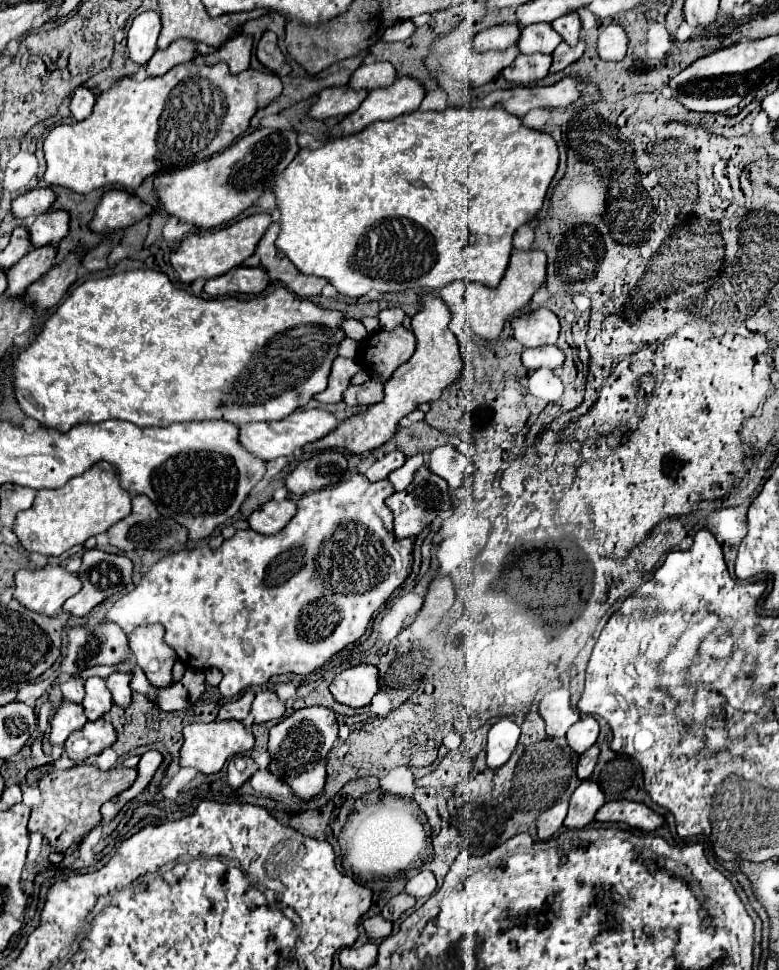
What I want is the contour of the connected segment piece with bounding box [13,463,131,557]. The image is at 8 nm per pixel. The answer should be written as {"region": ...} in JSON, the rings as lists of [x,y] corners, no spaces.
{"region":[[[95,463],[83,475],[77,475],[59,489],[41,489],[33,505],[17,513],[13,533],[27,555],[39,553],[45,557],[59,557],[73,545],[85,543],[89,537],[105,533],[111,525],[125,519],[131,511],[131,497],[119,487],[119,479],[107,463]]]}

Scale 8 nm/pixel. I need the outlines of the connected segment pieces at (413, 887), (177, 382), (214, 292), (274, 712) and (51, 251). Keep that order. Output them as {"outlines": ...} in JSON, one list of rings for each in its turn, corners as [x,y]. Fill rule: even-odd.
{"outlines":[[[[419,871],[413,879],[409,879],[409,883],[405,885],[405,893],[413,895],[413,897],[429,897],[433,891],[437,889],[437,881],[435,875],[431,871]]],[[[135,269],[135,271],[125,271],[125,273],[117,273],[117,275],[109,275],[109,277],[103,277],[103,279],[89,279],[85,283],[81,283],[77,289],[73,289],[73,293],[55,309],[53,315],[47,317],[43,329],[37,333],[37,337],[29,343],[27,349],[23,349],[15,363],[13,363],[13,391],[15,391],[15,399],[19,403],[19,407],[23,409],[25,415],[37,419],[41,425],[45,427],[53,427],[53,429],[59,429],[59,431],[69,431],[69,427],[73,425],[81,425],[81,423],[99,423],[99,421],[105,421],[105,419],[123,419],[123,421],[129,421],[133,425],[141,425],[141,427],[151,427],[151,425],[157,425],[157,427],[167,427],[171,423],[179,423],[179,421],[207,421],[207,419],[223,419],[223,421],[229,421],[229,423],[235,423],[235,425],[245,425],[249,421],[279,421],[279,419],[285,419],[289,413],[293,413],[295,409],[307,405],[307,401],[315,395],[315,393],[321,393],[325,391],[325,385],[327,385],[327,377],[329,377],[329,369],[331,369],[331,363],[333,359],[337,357],[337,345],[341,339],[345,339],[345,333],[339,329],[341,323],[343,323],[343,315],[339,311],[329,311],[329,309],[319,309],[317,305],[313,305],[311,301],[307,299],[301,299],[297,297],[295,293],[291,293],[287,287],[277,287],[275,291],[271,291],[269,295],[259,295],[259,297],[253,297],[249,301],[239,301],[235,297],[231,299],[201,299],[201,297],[193,297],[189,295],[187,291],[181,291],[177,287],[173,287],[173,283],[169,281],[169,277],[165,273],[159,273],[159,271],[153,271],[153,269]]],[[[235,267],[221,277],[213,277],[205,283],[205,293],[211,297],[231,295],[231,293],[245,293],[257,295],[267,287],[267,273],[261,267]]],[[[259,691],[255,695],[251,713],[255,717],[255,723],[265,723],[271,719],[281,719],[285,713],[285,703],[279,701],[279,697],[273,691]]],[[[55,245],[31,249],[25,257],[21,257],[21,261],[17,261],[17,265],[13,265],[13,269],[7,271],[9,287],[5,293],[11,297],[23,295],[25,289],[45,273],[45,269],[49,271],[49,267],[53,267],[53,259],[55,259]]]]}

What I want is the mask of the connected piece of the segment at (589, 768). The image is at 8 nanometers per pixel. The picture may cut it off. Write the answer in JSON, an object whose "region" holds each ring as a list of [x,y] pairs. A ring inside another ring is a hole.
{"region":[[[597,745],[589,747],[589,749],[579,757],[579,763],[577,763],[577,777],[579,777],[581,781],[585,781],[585,779],[593,773],[595,763],[597,763],[597,757],[599,757],[599,747],[597,747]]]}

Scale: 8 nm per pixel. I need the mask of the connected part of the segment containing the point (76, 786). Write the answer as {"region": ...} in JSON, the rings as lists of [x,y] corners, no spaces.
{"region":[[[75,765],[71,769],[53,769],[39,781],[39,791],[43,801],[33,807],[29,819],[29,831],[41,833],[57,853],[67,855],[69,847],[79,843],[91,829],[101,823],[101,805],[111,797],[123,793],[137,779],[137,769],[113,767],[107,771],[97,769],[95,765]]]}

